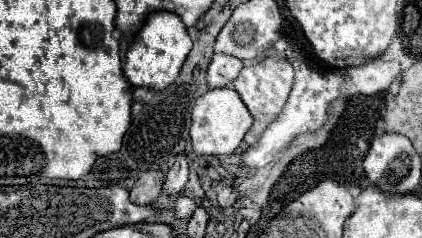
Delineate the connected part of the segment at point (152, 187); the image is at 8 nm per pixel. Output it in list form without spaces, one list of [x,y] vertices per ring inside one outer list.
[[[155,170],[143,172],[143,174],[137,178],[135,186],[131,188],[129,200],[131,200],[133,204],[139,204],[139,206],[153,204],[153,202],[159,198],[163,180],[165,180],[165,174],[159,172],[159,170],[157,170],[157,172],[155,172]]]

